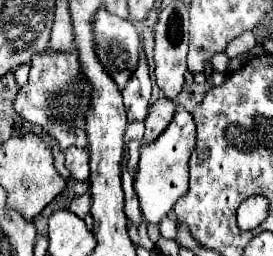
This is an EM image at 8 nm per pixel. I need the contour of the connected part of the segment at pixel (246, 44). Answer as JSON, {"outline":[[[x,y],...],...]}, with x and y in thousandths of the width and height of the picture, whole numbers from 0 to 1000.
{"outline":[[[901,117],[901,125],[886,125],[879,141],[864,141],[835,180],[828,180],[828,219],[835,227],[857,227],[857,219],[879,219],[879,211],[894,211],[894,203],[908,203],[908,195],[923,195],[938,180],[938,141],[930,141],[930,125],[916,117]]]}

